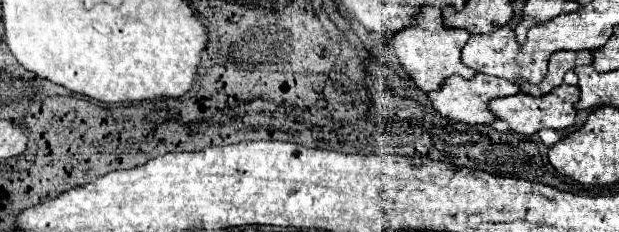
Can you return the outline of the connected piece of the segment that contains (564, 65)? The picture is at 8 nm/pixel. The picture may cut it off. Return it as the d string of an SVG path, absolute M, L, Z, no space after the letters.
M556 51L550 57L548 63L548 73L546 77L538 84L538 89L542 95L550 93L554 87L558 87L564 79L564 75L578 67L578 65L588 65L592 63L592 53L590 51Z

